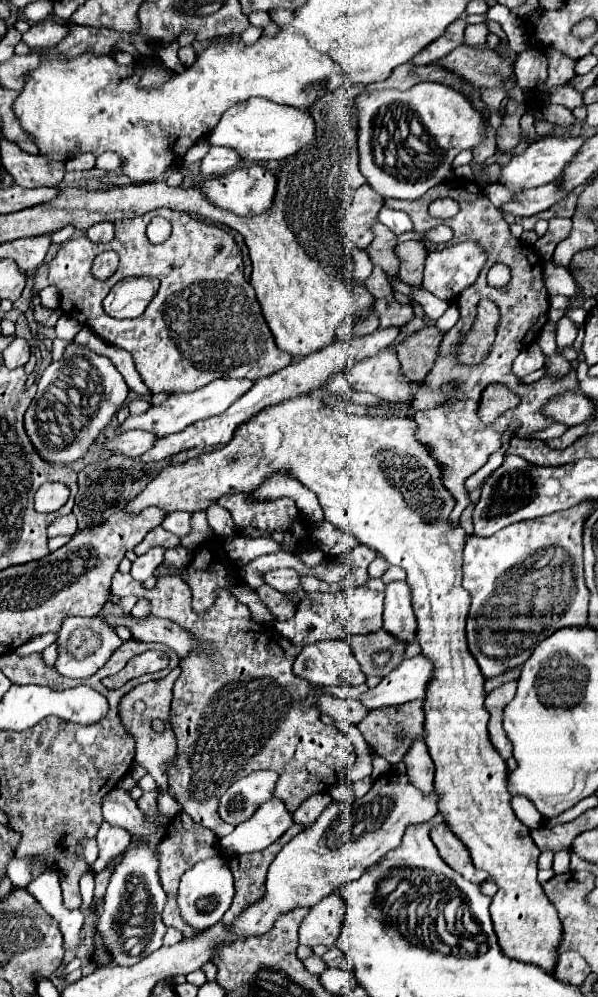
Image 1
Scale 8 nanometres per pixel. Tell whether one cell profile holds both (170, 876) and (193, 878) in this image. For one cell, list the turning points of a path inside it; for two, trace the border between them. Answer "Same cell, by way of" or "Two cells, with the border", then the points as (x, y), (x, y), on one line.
Two cells, with the border (182, 917), (177, 902), (181, 876), (188, 869), (194, 867), (198, 861), (209, 859), (217, 855), (221, 850)

